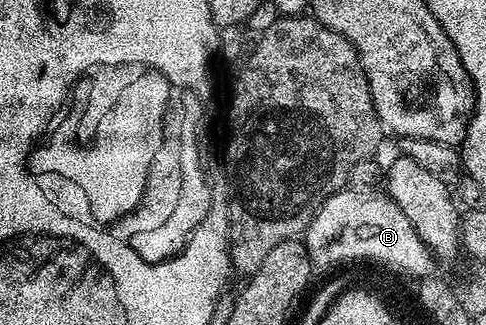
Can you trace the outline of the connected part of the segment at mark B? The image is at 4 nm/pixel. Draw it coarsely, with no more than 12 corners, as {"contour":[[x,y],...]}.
{"contour":[[379,188],[329,195],[305,231],[325,268],[350,258],[421,279],[437,265]]}

